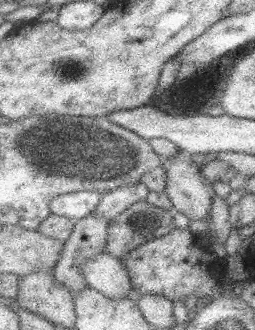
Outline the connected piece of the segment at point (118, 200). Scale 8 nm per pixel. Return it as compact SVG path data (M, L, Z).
M141 182L117 188L115 191L103 194L102 200L93 214L103 216L106 220L112 222L133 204L146 200L148 194L150 194L150 190L148 190L146 184Z

